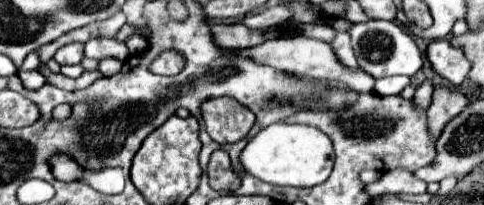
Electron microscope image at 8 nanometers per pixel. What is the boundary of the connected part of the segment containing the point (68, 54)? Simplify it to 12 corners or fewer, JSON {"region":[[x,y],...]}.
{"region":[[68,43],[54,55],[60,65],[76,65],[84,43]]}

